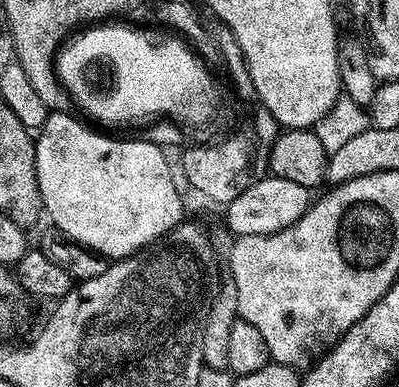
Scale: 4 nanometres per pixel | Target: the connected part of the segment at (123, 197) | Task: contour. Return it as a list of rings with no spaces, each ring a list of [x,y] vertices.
[[[67,112],[48,113],[35,138],[37,184],[46,217],[55,221],[52,222],[54,229],[108,260],[118,260],[158,242],[184,221],[183,195],[180,188],[175,187],[171,166],[163,155],[166,154],[164,147],[146,140],[134,142],[131,138],[110,138],[82,126],[71,116]]]

